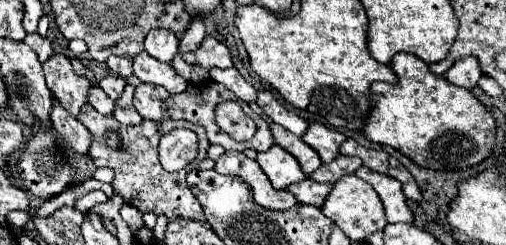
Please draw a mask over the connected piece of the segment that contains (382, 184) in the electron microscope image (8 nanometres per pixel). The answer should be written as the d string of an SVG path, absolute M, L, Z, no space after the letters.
M361 167L355 173L359 179L367 181L383 201L385 215L389 223L413 223L413 213L405 203L405 195L401 191L401 183L389 175L381 175L367 167Z

